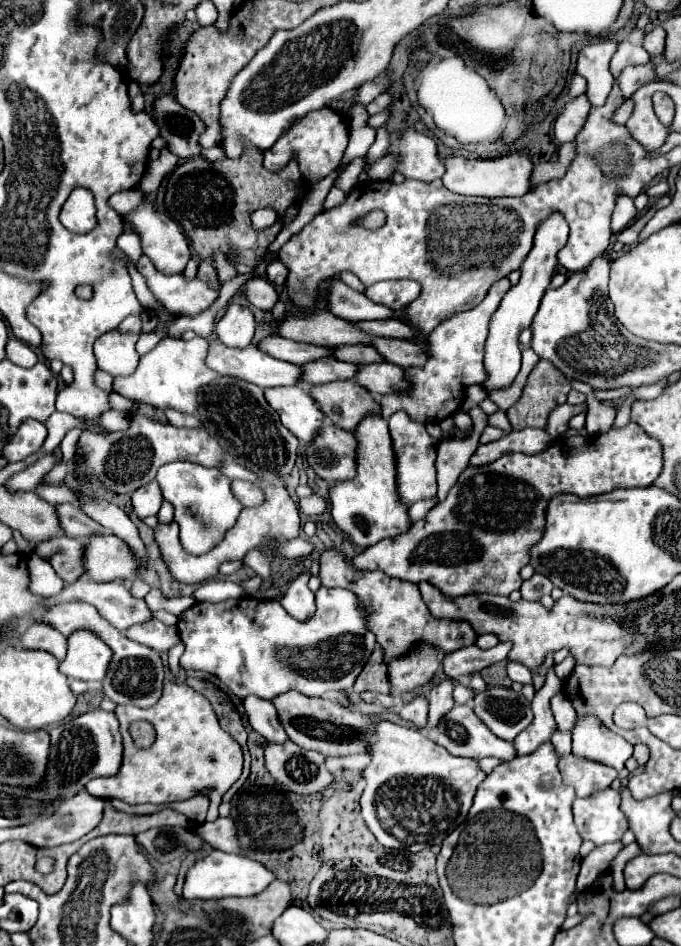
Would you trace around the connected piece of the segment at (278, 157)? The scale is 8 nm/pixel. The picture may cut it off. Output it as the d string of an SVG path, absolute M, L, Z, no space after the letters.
M321 108L317 112L311 112L307 114L301 122L297 122L285 136L281 136L275 146L271 146L267 152L265 152L265 160L263 160L263 166L271 172L279 172L283 170L293 158L297 160L299 164L299 170L301 174L309 180L309 182L319 182L323 180L327 174L335 172L339 162L341 162L341 156L347 148L347 134L349 134L349 124L347 120L329 110L329 108Z

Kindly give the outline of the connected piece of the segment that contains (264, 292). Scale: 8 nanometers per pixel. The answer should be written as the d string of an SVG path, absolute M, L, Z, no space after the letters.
M267 278L247 280L241 286L241 294L245 296L245 300L249 300L255 308L261 308L261 310L271 310L273 304L277 302L277 290Z

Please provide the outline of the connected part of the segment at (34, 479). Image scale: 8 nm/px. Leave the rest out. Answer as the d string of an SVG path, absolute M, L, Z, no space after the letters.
M49 454L49 456L43 456L41 460L37 460L33 466L29 466L27 470L23 470L21 474L15 474L7 486L11 486L13 490L33 490L37 486L37 482L53 468L55 464L55 454Z

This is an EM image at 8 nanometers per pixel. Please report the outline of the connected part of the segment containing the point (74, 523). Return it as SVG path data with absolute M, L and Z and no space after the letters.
M57 504L55 510L57 510L57 516L59 516L59 526L61 526L63 534L69 536L69 538L87 540L91 534L103 530L103 526L93 522L87 514L83 514L73 504Z

